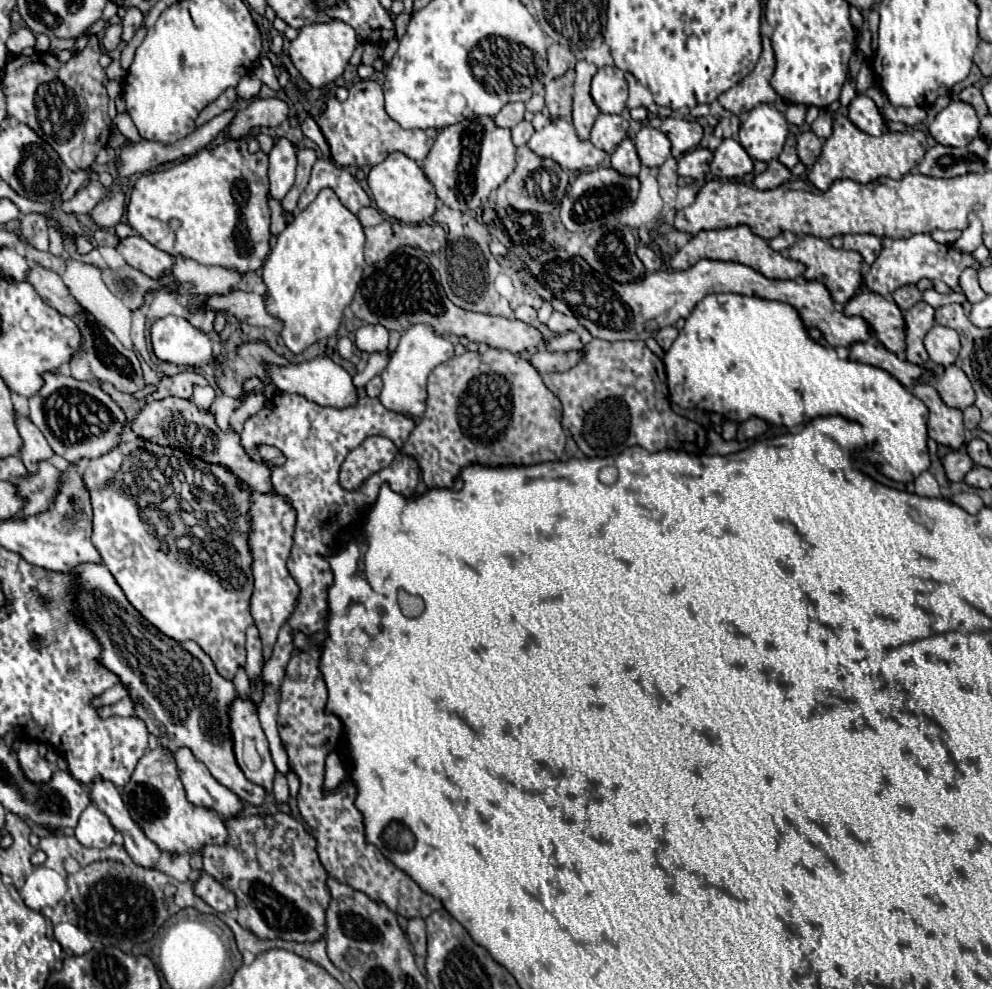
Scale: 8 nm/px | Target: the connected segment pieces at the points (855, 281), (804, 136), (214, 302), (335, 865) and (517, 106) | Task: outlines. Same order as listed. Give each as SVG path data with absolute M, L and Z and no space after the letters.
M816 236L798 238L798 242L788 250L788 256L792 260L798 260L798 262L806 264L804 278L822 282L830 290L832 300L838 306L846 306L846 302L856 294L856 290L862 284L862 262L864 262L864 258L858 252L848 252L844 248L836 250L836 248L830 246L830 242L826 242L822 238L816 238Z
M802 132L802 134L798 134L796 148L798 148L800 162L806 168L810 168L818 160L818 156L822 152L822 140L814 132Z
M240 290L222 294L222 296L214 294L214 296L208 296L206 308L226 310L242 322L248 322L252 326L276 328L276 332L280 332L280 318L272 318L272 314L268 314L264 306L264 296L260 294L250 294L250 292L240 292Z
M320 650L292 654L292 660L286 668L286 678L280 692L280 710L278 710L278 730L280 738L286 742L286 752L290 758L290 768L300 778L300 794L298 808L312 832L318 840L316 852L320 862L328 870L330 878L340 884L348 884L354 890L364 892L374 902L384 902L392 912L404 918L426 918L434 910L440 910L440 900L422 892L420 886L402 870L398 870L392 862L388 862L378 848L372 848L364 836L362 814L354 806L356 788L352 782L342 782L336 792L324 794L324 760L326 754L336 750L342 752L346 748L346 740L342 734L342 722L334 714L326 714L326 684L318 670Z
M514 102L514 104L506 104L494 118L494 122L502 128L514 128L518 122L524 120L524 104L522 102Z

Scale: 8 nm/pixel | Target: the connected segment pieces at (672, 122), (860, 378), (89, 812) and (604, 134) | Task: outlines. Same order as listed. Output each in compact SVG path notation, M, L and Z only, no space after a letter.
M666 118L662 122L660 130L670 138L674 158L680 158L682 154L698 148L698 144L702 140L702 126L698 122L692 122L692 120Z
M710 294L706 296L704 300L700 300L696 304L696 308L692 310L692 314L686 318L686 324L684 328L680 330L676 342L664 352L664 366L666 366L666 376L668 376L668 388L670 388L670 400L682 408L700 408L700 410L710 410L710 412L718 412L730 420L736 420L736 422L744 422L748 420L750 416L758 416L770 424L776 424L776 426L788 426L788 428L794 428L794 426L802 426L806 424L808 420L816 418L816 416L828 416L828 414L840 414L848 420L854 420L858 424L862 424L870 438L876 442L876 448L870 448L870 450L864 450L864 452L856 452L858 458L868 458L872 462L878 464L880 472L886 474L888 478L892 480L898 480L898 482L912 482L920 472L928 470L930 466L930 456L928 456L928 430L926 430L926 420L928 420L928 408L922 400L918 400L912 392L908 392L892 374L888 374L886 370L882 368L876 368L876 366L870 366L870 364L862 364L862 362L852 362L852 360L842 360L838 358L836 350L828 348L828 346L822 346L818 342L814 342L808 334L808 330L804 328L804 322L800 320L800 314L794 306L788 306L786 302L772 302L772 300L764 300L764 298L756 298L756 296L742 296L742 294Z
M88 806L78 820L78 826L74 828L74 836L82 846L94 846L94 848L106 848L114 842L114 826L110 824L108 816L102 814L96 806Z
M598 114L590 132L590 142L596 148L612 154L614 148L626 138L626 130L628 130L628 120L624 116Z

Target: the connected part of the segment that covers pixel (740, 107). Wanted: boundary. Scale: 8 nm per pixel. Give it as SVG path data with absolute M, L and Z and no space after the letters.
M764 36L762 42L764 42L764 50L756 68L742 82L738 82L736 86L732 86L730 90L718 96L718 102L736 116L748 114L756 104L762 104L762 102L774 104L774 100L778 98L776 90L770 86L770 78L776 68L774 50L772 50L770 38Z

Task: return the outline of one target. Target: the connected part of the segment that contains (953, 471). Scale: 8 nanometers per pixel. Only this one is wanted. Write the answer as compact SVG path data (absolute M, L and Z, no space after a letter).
M966 450L948 452L944 458L944 470L952 482L962 482L964 476L968 474L968 470L972 470L972 468L974 468L974 462Z

